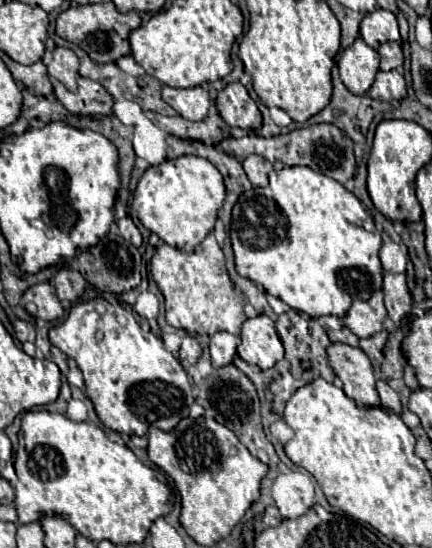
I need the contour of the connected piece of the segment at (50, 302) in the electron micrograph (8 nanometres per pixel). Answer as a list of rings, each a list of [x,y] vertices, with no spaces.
[[[49,282],[35,284],[23,294],[21,306],[29,314],[31,314],[31,304],[35,306],[35,312],[33,312],[35,318],[49,322],[49,320],[59,320],[63,316],[63,306],[59,304],[59,300],[55,296],[55,288]]]

